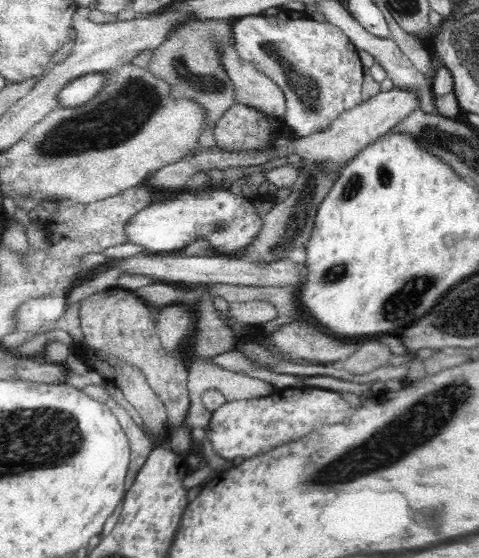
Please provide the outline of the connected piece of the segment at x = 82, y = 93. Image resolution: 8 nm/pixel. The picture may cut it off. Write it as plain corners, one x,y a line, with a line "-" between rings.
100,73
85,74
74,76
67,83
55,92
57,102
63,107
71,105
81,105
83,101
91,99
95,93
102,87
102,77

